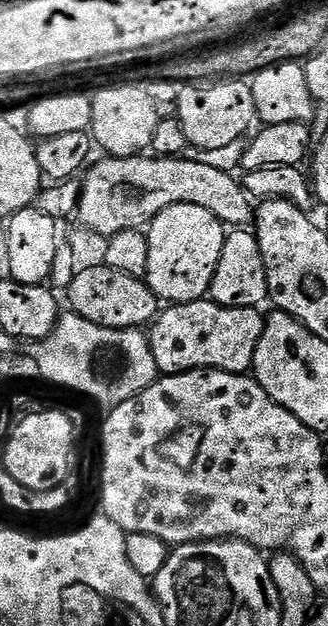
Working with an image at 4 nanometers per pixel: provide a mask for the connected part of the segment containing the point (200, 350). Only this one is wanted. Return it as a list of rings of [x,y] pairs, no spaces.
[[[201,299],[199,301],[191,301],[185,305],[169,304],[165,309],[168,310],[166,310],[165,313],[163,310],[163,312],[161,312],[159,316],[157,316],[155,320],[151,322],[150,332],[148,333],[148,342],[154,351],[154,363],[156,364],[157,370],[159,370],[161,374],[171,375],[173,373],[188,373],[192,369],[220,369],[224,373],[238,373],[244,375],[252,369],[252,360],[258,351],[258,343],[262,339],[262,331],[264,330],[264,322],[266,320],[265,314],[260,314],[261,310],[259,308],[231,309],[230,307],[222,307],[211,299]]]

